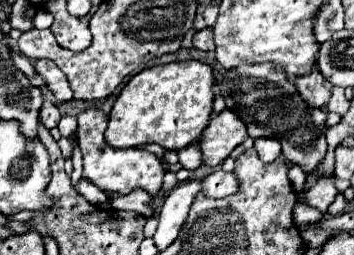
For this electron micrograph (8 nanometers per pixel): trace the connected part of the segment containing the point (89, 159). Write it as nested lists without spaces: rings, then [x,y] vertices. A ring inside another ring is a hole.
[[[84,110],[78,114],[78,130],[76,140],[82,148],[84,156],[84,178],[88,178],[92,184],[96,184],[104,192],[116,192],[116,194],[128,194],[134,188],[144,188],[148,194],[156,196],[162,186],[164,178],[164,164],[158,156],[152,152],[146,152],[142,148],[130,148],[130,150],[118,150],[106,144],[104,133],[108,125],[108,118],[96,110]]]

